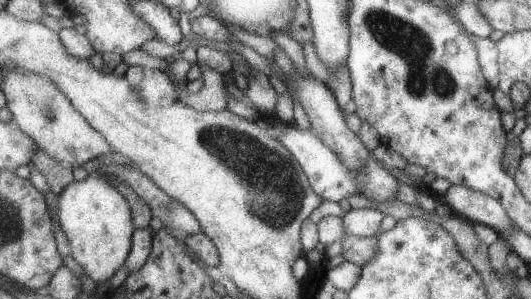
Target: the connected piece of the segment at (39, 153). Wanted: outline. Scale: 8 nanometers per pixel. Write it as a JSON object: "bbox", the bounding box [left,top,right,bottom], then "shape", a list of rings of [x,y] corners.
{"bbox":[30,148,74,195],"shape":[[[37,148],[30,160],[34,168],[45,176],[53,195],[60,195],[63,189],[74,181],[74,172],[71,166],[61,164],[44,150]]]}

